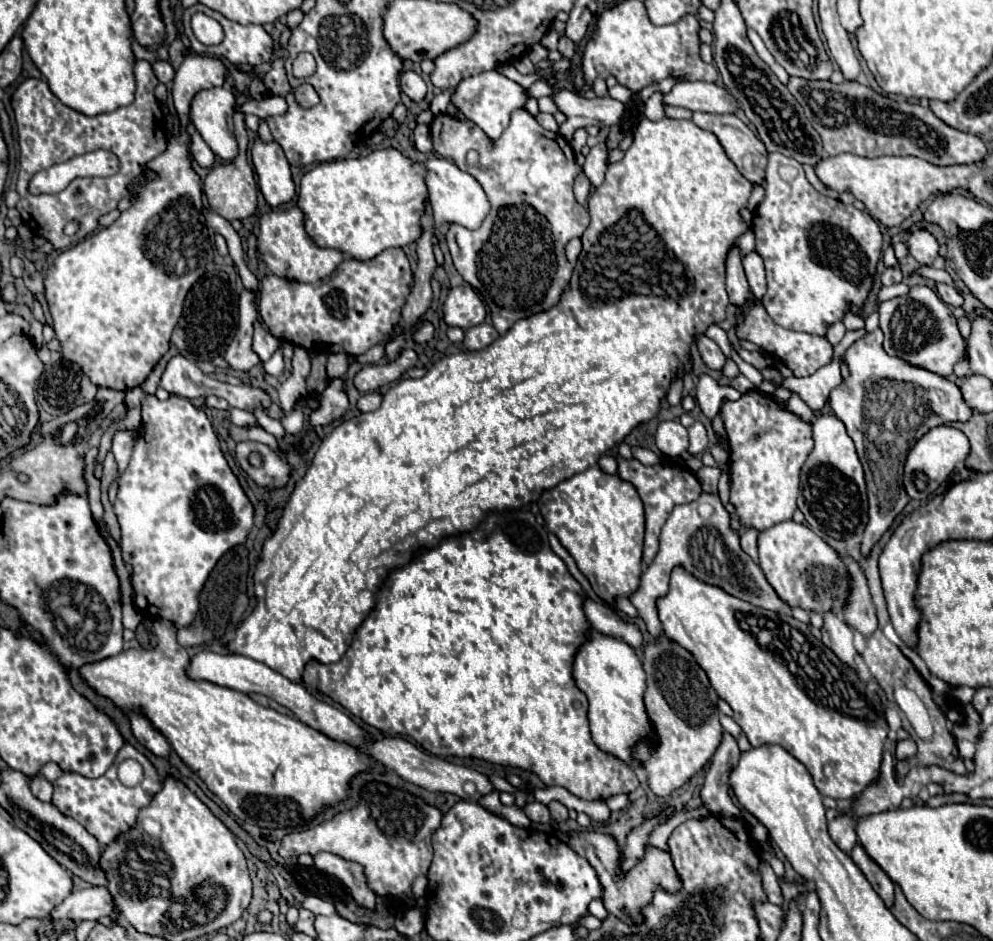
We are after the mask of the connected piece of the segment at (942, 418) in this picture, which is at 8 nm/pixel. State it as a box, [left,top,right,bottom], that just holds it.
[829,328,973,554]

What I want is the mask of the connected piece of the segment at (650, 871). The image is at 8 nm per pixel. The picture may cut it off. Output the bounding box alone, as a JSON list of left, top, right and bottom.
[569,832,683,924]

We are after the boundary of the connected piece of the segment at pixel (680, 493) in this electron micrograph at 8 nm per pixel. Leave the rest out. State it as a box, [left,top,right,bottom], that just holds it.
[617,456,701,564]

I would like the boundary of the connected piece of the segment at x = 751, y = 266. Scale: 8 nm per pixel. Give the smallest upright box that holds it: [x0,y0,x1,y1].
[743,252,767,298]

